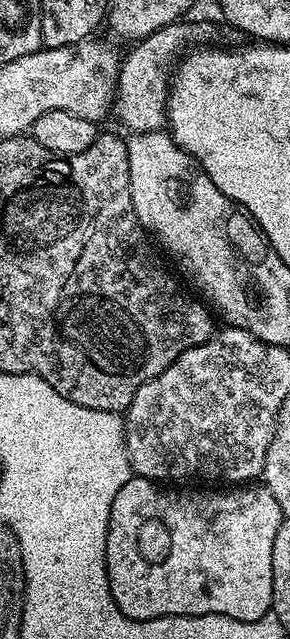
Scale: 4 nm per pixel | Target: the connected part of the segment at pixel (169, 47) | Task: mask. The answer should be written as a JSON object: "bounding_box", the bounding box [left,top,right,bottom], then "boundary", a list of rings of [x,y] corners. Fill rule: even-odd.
{"bounding_box":[113,19,222,133],"boundary":[[[189,19],[174,23],[148,34],[133,45],[118,66],[118,88],[114,92],[113,115],[127,128],[127,133],[157,132],[167,123],[170,81],[180,57],[195,46],[206,46],[218,40],[222,32],[214,24],[189,24]]]}

